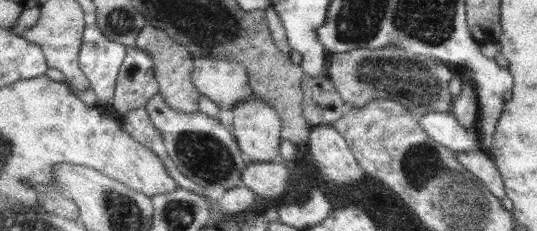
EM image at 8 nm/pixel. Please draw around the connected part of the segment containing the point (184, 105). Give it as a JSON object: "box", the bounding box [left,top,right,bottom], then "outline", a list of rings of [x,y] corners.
{"box":[135,23,201,113],"outline":[[[145,23],[143,29],[139,31],[135,45],[153,59],[153,70],[160,88],[159,93],[165,97],[167,105],[184,113],[199,111],[199,96],[201,94],[191,80],[194,59],[189,54],[189,51],[182,44],[175,42],[169,37],[164,30],[155,28],[155,26],[149,23]]]}

